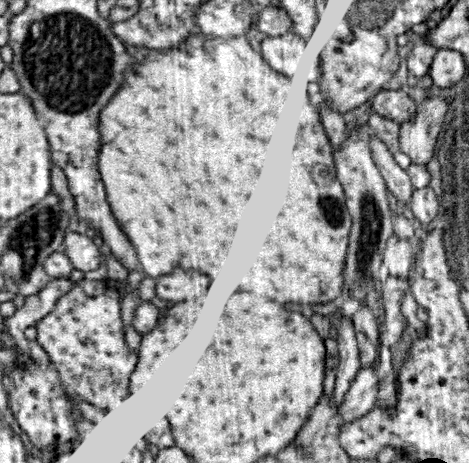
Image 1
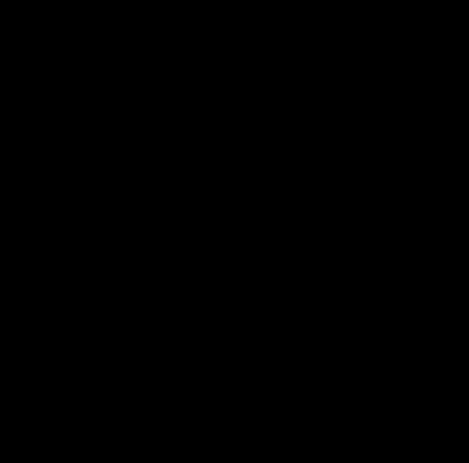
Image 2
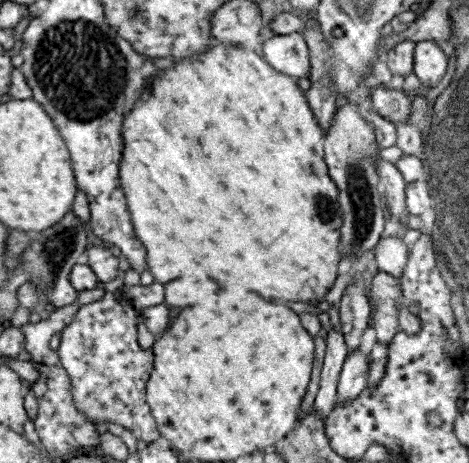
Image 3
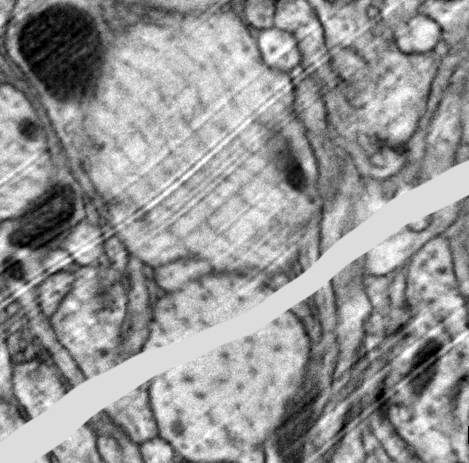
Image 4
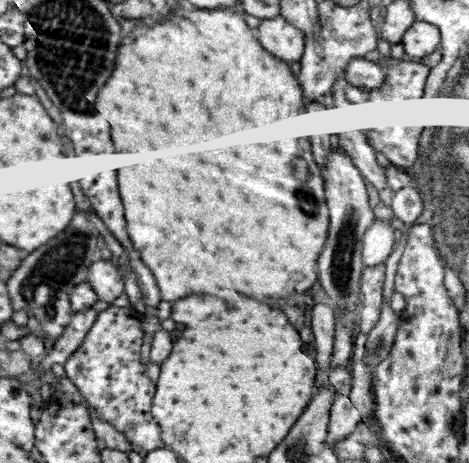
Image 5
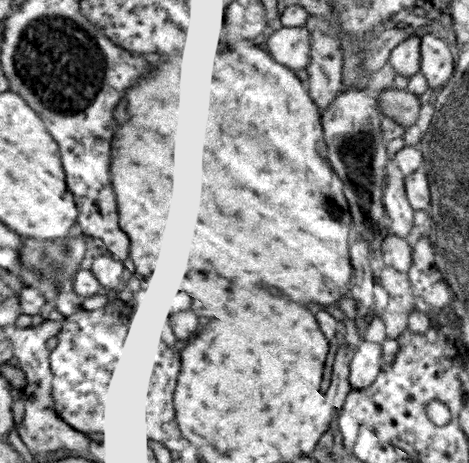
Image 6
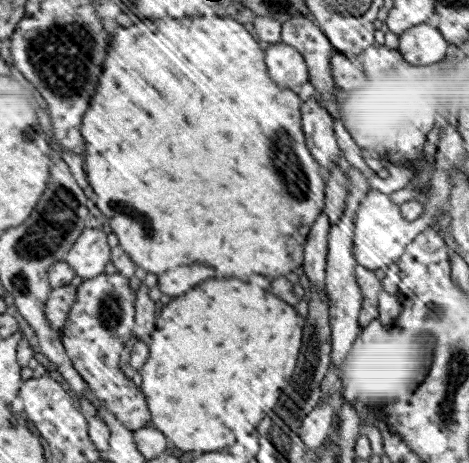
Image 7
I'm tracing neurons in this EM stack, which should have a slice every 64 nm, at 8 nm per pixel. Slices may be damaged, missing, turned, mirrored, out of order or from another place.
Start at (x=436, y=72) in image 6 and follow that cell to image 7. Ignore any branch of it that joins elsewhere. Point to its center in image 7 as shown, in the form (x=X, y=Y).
(x=423, y=45)

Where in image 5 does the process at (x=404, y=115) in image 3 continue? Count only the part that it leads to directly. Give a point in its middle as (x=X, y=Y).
(x=364, y=76)

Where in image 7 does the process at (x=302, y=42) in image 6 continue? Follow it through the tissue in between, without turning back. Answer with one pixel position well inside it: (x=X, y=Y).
(x=284, y=65)

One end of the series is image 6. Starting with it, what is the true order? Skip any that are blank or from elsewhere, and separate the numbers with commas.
6, 3, 1, 5, 4, 7

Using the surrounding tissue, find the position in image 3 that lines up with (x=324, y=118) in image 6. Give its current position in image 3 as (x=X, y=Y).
(x=324, y=124)

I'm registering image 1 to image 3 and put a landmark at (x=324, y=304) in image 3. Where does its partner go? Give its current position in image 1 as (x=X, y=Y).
(x=339, y=313)

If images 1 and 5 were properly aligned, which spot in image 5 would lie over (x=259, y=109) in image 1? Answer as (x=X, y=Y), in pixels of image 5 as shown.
(x=257, y=95)

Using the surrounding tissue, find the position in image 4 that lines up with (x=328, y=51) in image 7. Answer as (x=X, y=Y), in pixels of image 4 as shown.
(x=319, y=36)

